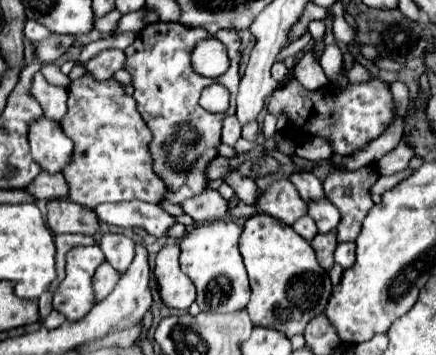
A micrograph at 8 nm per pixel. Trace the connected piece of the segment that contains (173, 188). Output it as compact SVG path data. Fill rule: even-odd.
M150 23L146 25L136 41L132 45L126 47L126 63L124 69L130 73L132 77L132 87L134 87L134 101L138 107L138 113L142 115L142 119L146 121L148 129L152 131L152 141L148 145L150 155L152 155L152 169L154 173L166 183L168 187L168 195L172 197L162 197L160 203L168 201L174 205L184 203L186 199L196 195L196 189L188 189L188 181L186 175L194 173L194 179L200 179L202 173L202 165L210 163L215 157L218 156L218 147L220 147L220 133L222 133L222 121L228 115L236 113L236 95L238 95L238 83L240 83L240 61L242 61L242 47L240 47L240 37L238 31L230 31L230 29L220 29L214 37L220 39L226 49L228 49L228 57L230 57L230 69L216 77L216 79L206 79L198 73L192 71L190 65L190 53L196 45L196 41L206 39L208 31L204 31L202 27L186 27L182 23ZM212 83L222 83L228 91L230 91L230 109L226 113L208 113L206 109L202 109L198 105L198 97L202 93L202 89L206 85ZM146 87L146 89L140 89ZM180 123L196 123L196 131L200 131L200 143L196 143L192 149L186 151L186 161L190 163L192 169L188 171L172 171L166 161L166 149L162 147L164 139L168 139L168 135L172 135L172 131L176 131L176 127Z

